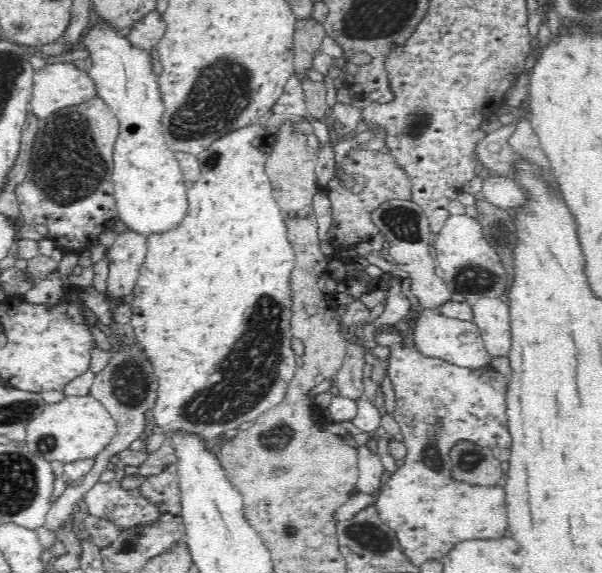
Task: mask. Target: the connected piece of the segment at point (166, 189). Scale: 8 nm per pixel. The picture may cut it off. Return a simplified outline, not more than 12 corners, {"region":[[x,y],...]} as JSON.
{"region":[[94,22],[88,74],[118,119],[117,220],[145,237],[188,199],[151,53]]}

